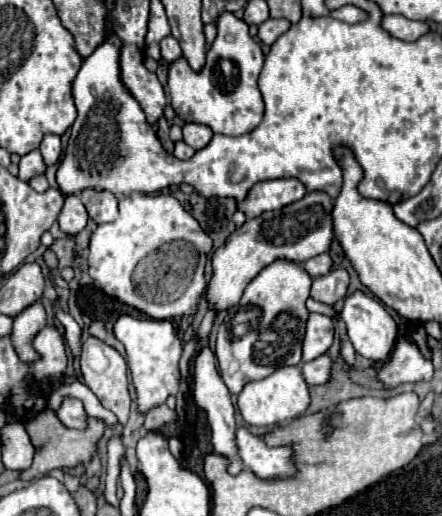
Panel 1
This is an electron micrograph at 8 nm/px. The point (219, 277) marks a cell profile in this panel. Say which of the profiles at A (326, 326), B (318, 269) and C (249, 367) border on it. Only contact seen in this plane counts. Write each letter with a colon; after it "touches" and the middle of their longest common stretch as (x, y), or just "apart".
A: apart
B: touches (315, 255)
C: touches (259, 273)

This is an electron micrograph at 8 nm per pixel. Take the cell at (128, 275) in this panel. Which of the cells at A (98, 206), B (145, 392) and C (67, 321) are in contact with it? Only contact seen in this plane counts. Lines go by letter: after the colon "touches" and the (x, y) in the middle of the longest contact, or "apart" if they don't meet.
A: touches (116, 217)
B: touches (161, 319)
C: apart

